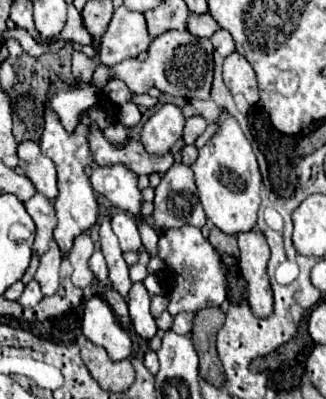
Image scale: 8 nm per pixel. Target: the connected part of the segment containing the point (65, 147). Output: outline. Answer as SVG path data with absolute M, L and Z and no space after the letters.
M46 105L46 125L44 125L40 149L46 157L50 157L54 161L56 171L58 171L60 195L54 201L54 209L56 209L56 217L58 217L58 225L54 229L54 241L58 243L64 257L72 249L74 239L78 235L82 235L84 231L88 231L96 223L96 215L98 215L96 195L94 195L94 189L88 183L88 175L84 171L86 165L90 165L90 161L92 161L90 147L86 143L86 135L88 135L88 131L84 125L78 125L74 133L66 133L60 119L52 111L48 111L48 105Z

